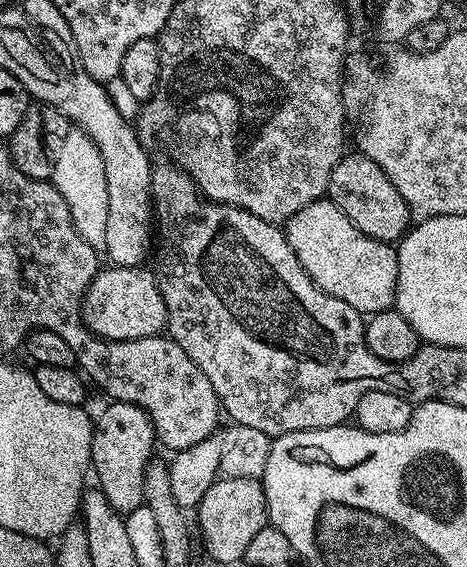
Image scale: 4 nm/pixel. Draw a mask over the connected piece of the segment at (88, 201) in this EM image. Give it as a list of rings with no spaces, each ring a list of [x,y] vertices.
[[[69,130],[66,142],[62,145],[62,153],[58,153],[58,161],[54,165],[54,173],[50,182],[56,186],[58,193],[62,193],[66,205],[70,205],[70,217],[81,237],[98,253],[103,252],[106,245],[107,209],[109,207],[106,169],[101,151],[84,131]]]

